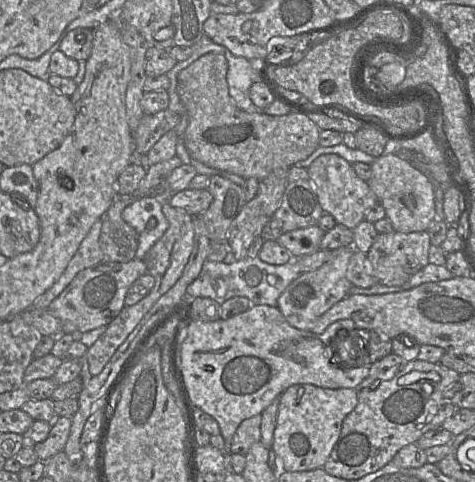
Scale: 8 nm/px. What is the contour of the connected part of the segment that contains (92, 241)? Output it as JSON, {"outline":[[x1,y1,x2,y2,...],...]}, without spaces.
{"outline":[[102,219,93,224,60,278,33,302,31,308,46,309,79,272,103,262,103,254,99,245,101,229]]}

